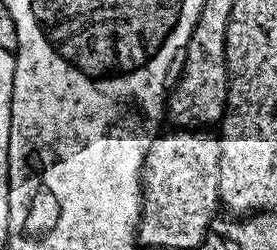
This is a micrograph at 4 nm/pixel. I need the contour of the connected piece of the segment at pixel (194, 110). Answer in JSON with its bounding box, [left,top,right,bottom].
[164,28,226,130]

